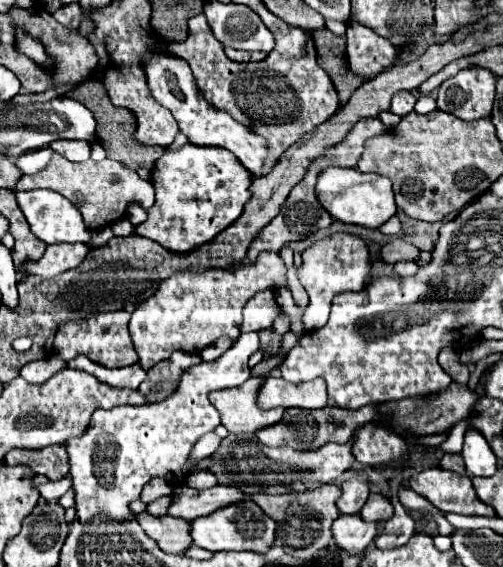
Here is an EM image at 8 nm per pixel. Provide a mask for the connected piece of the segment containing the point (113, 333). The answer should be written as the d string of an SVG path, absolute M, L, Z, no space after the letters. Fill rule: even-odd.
M119 312L113 316L95 316L95 318L77 318L77 320L63 320L59 324L57 336L55 336L55 352L63 360L71 360L79 354L87 354L93 362L107 366L107 368L121 368L131 366L139 360L135 354L135 346L131 346L131 336L127 330L131 314Z

